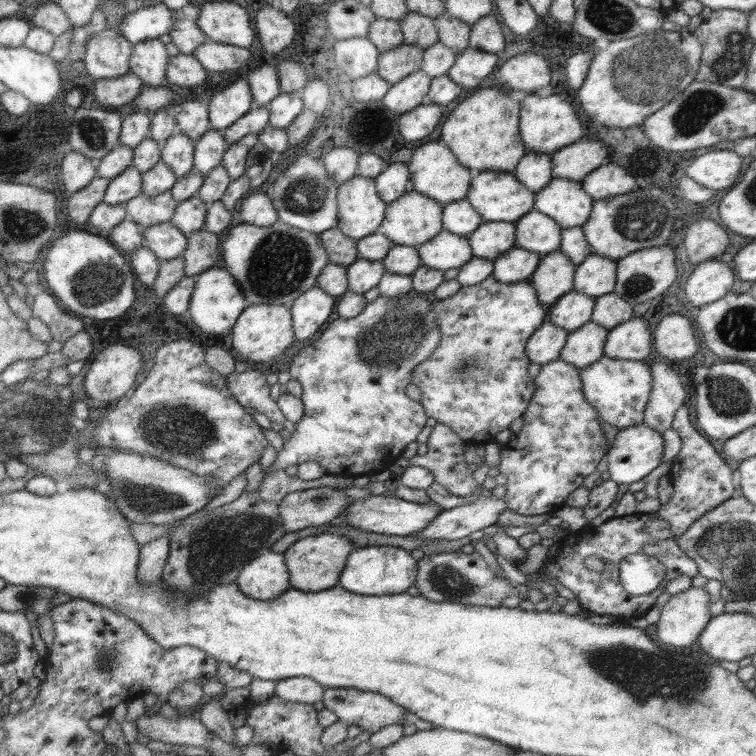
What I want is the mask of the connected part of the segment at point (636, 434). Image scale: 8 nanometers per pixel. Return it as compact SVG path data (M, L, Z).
M644 423L620 429L608 455L610 479L614 480L618 485L631 485L634 482L644 480L644 478L648 477L648 474L663 463L664 445L662 433L646 426Z

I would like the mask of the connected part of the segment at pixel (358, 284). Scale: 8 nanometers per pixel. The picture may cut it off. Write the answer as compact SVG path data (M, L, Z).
M358 258L354 264L347 268L349 289L352 292L368 292L380 282L380 279L387 272L382 261L366 260Z

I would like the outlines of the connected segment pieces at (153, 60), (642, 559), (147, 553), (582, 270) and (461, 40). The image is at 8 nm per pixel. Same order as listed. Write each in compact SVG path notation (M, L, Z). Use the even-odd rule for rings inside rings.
M159 39L143 40L134 44L134 52L129 58L130 71L145 84L169 86L166 78L169 58L166 45Z
M643 552L629 554L619 564L620 584L631 595L647 595L658 590L665 574L664 564Z
M161 536L141 546L137 568L137 582L149 586L149 584L161 580L165 564L168 562L169 552L170 536Z
M592 253L577 266L574 288L578 292L598 298L612 292L616 281L617 261Z
M447 10L435 19L435 25L438 29L439 41L460 54L469 47L469 36L471 25L463 20L458 20Z

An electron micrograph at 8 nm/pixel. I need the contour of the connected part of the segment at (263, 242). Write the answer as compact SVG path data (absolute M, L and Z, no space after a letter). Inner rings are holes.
M282 220L272 226L239 223L222 242L226 269L241 284L249 304L281 304L292 308L294 300L317 285L317 278L330 263L319 236L299 230Z

